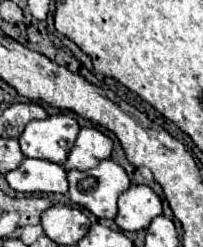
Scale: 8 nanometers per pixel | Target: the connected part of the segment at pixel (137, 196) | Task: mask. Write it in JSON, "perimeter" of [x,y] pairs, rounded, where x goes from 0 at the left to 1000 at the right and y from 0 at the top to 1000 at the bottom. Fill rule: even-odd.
{"perimeter":[[[645,749],[586,798],[586,862],[567,879],[567,903],[606,935],[685,935],[724,927],[744,887],[793,862],[803,862],[793,806],[744,757]]]}

